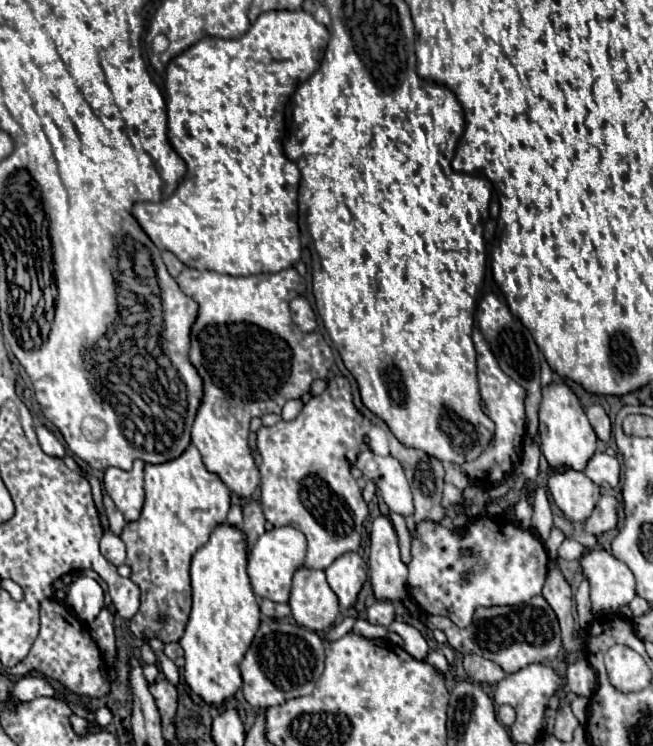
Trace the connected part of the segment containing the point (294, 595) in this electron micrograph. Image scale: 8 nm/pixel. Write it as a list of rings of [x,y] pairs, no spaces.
[[[299,568],[293,576],[293,586],[291,586],[291,596],[289,596],[289,606],[291,606],[291,614],[295,618],[295,622],[299,626],[305,626],[313,632],[327,632],[337,614],[339,614],[339,602],[333,594],[333,590],[327,586],[325,580],[325,572],[323,570],[307,570],[307,568]]]

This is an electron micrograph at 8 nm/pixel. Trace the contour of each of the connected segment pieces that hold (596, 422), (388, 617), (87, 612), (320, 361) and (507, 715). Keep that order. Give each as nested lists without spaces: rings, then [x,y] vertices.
[[[591,406],[589,410],[585,410],[585,414],[587,414],[597,438],[607,444],[611,440],[611,420],[605,414],[605,410],[601,406]]]
[[[377,600],[371,608],[367,608],[369,624],[389,626],[393,620],[395,620],[395,608],[393,608],[393,602],[389,602],[389,600]]]
[[[79,576],[67,590],[67,604],[73,608],[75,616],[81,622],[91,624],[97,618],[97,614],[101,612],[101,608],[105,606],[103,588],[99,586],[97,580]]]
[[[185,268],[177,276],[177,284],[199,304],[199,316],[191,330],[189,358],[203,378],[205,394],[191,430],[191,442],[201,452],[203,464],[209,472],[217,474],[223,484],[239,498],[251,498],[259,486],[259,468],[255,466],[249,452],[249,420],[269,412],[281,414],[281,408],[287,400],[307,394],[315,378],[327,376],[333,364],[331,348],[319,332],[305,334],[291,320],[289,302],[291,298],[305,292],[305,280],[295,268],[287,268],[277,274],[253,274],[239,278],[209,270]]]
[[[499,706],[499,710],[497,710],[497,718],[501,720],[503,726],[509,728],[509,726],[515,722],[515,710],[513,710],[511,706]]]

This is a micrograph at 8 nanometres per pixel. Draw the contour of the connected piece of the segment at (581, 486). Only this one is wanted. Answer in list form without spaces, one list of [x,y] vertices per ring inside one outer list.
[[[551,470],[547,488],[555,498],[555,504],[573,522],[585,522],[601,496],[599,486],[591,482],[583,472],[575,470],[565,474]]]

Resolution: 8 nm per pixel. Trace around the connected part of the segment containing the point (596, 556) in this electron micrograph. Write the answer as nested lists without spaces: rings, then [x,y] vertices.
[[[585,550],[579,558],[581,572],[591,586],[593,612],[613,614],[635,596],[633,572],[607,550]]]

